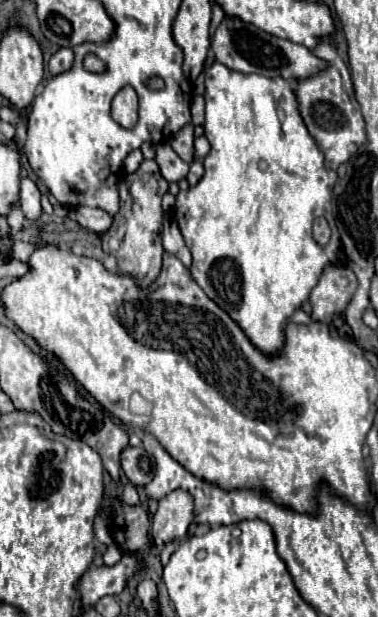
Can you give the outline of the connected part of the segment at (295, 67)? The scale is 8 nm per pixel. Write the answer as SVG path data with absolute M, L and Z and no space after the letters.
M224 17L220 27L216 29L212 37L212 53L218 63L226 65L232 71L240 73L258 73L264 77L284 77L288 81L296 81L302 77L310 77L326 67L324 61L312 55L310 49L304 45L274 37L270 33L264 33L256 29L254 25L242 23L236 17Z

